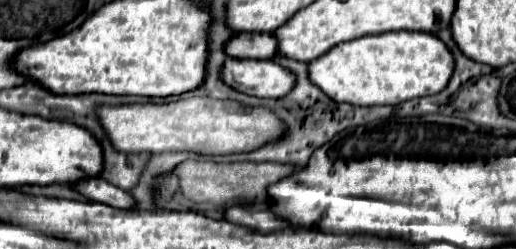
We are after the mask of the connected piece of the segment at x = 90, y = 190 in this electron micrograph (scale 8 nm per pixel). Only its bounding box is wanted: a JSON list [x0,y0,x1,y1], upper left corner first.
[73,179,137,209]

